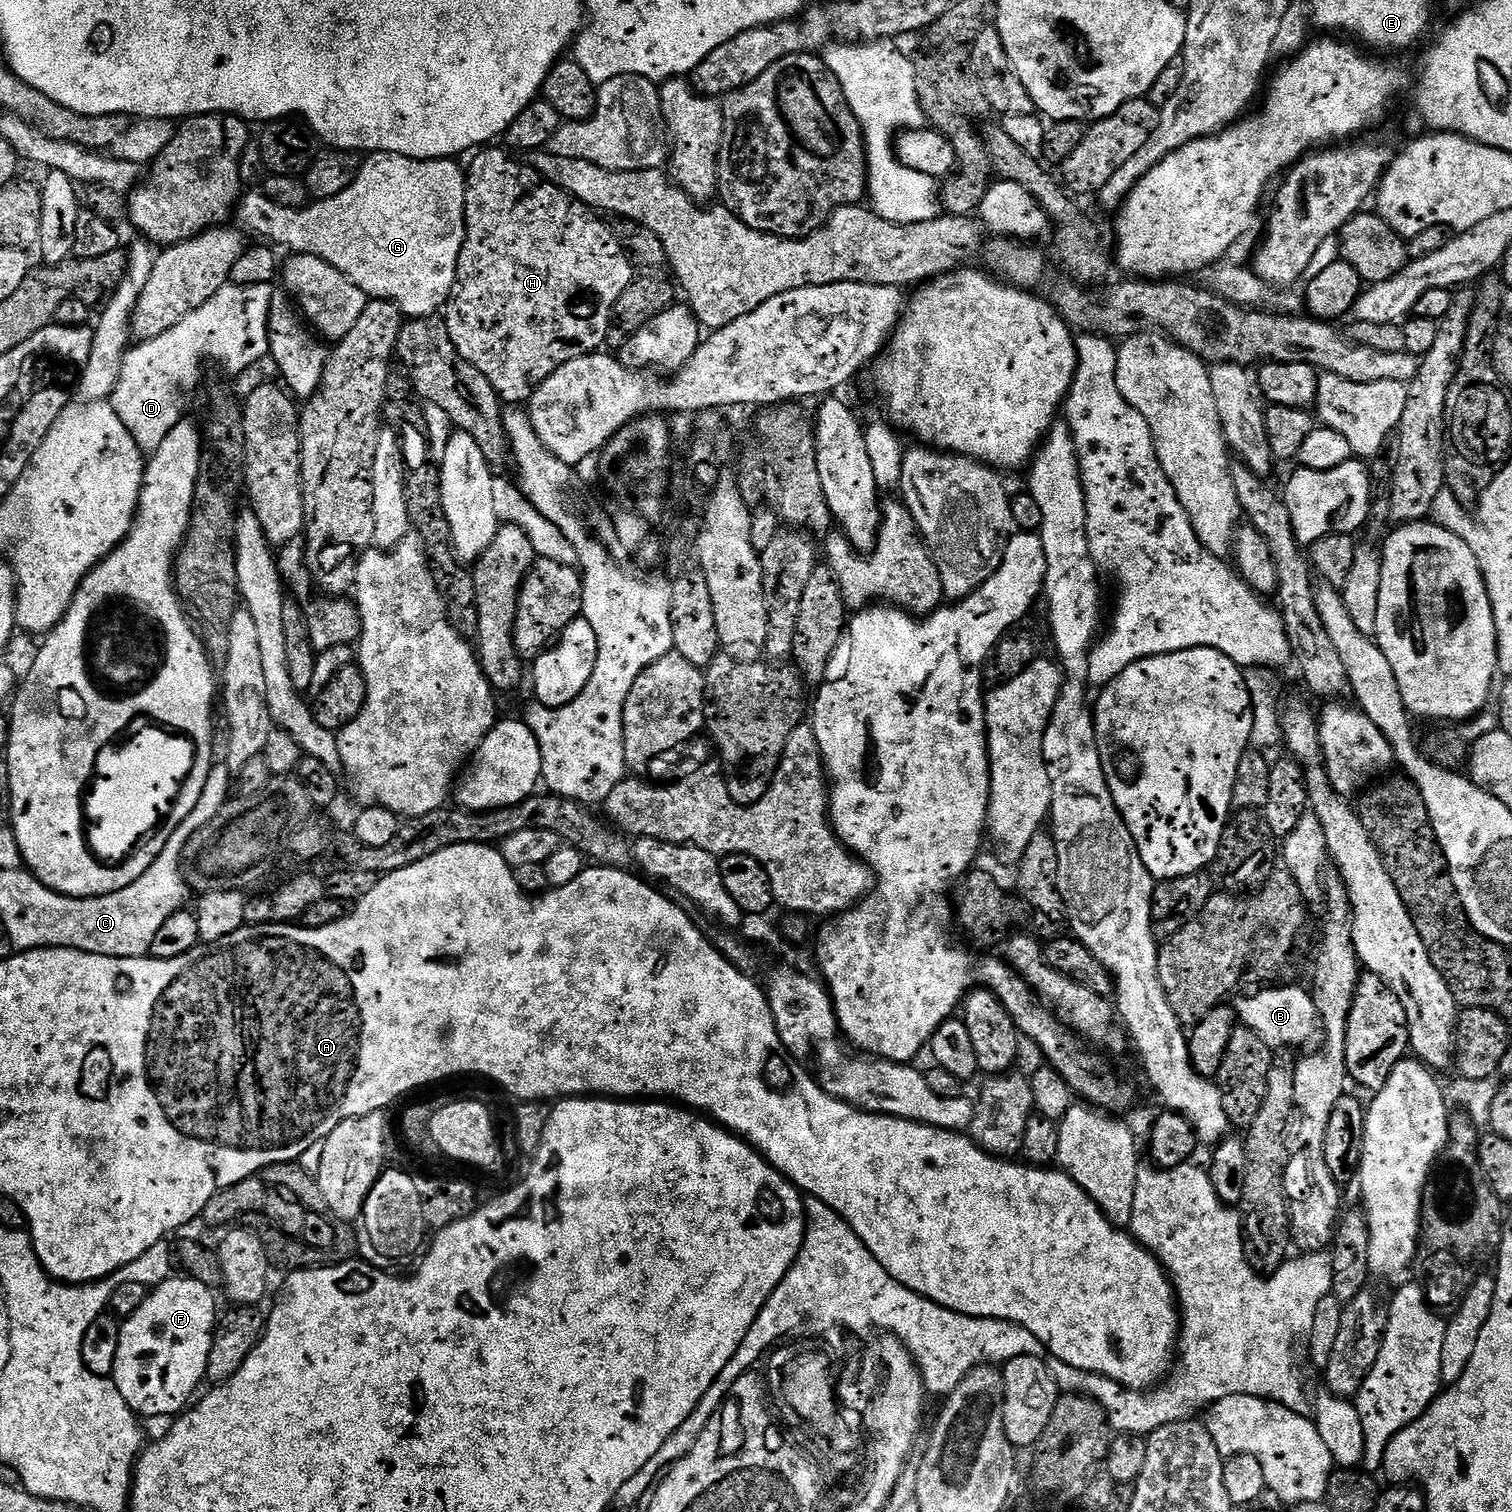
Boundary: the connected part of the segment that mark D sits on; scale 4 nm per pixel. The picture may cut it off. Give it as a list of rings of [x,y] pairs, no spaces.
[[[229,282],[166,334],[129,347],[110,403],[141,452],[156,452],[166,434],[181,423],[180,399],[184,392],[199,386],[204,360],[213,360],[236,376],[269,355],[268,311],[273,295],[273,289],[266,284],[243,288]]]

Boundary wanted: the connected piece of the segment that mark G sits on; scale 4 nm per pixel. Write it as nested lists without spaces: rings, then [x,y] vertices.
[[[378,152],[361,163],[360,173],[356,175],[354,182],[350,186],[346,186],[346,190],[342,190],[342,194],[338,194],[334,198],[326,198],[325,200],[309,203],[306,208],[286,210],[282,206],[274,206],[274,202],[270,202],[270,198],[266,198],[263,191],[252,190],[249,191],[252,192],[249,196],[248,193],[241,195],[234,209],[234,216],[235,219],[240,219],[250,231],[257,232],[260,238],[271,242],[273,245],[281,244],[284,248],[292,248],[288,250],[291,250],[293,253],[309,252],[311,256],[317,256],[326,262],[330,262],[330,266],[334,266],[334,270],[346,274],[346,278],[350,278],[350,282],[357,284],[370,298],[391,300],[400,307],[400,311],[405,317],[432,318],[447,305],[448,295],[451,294],[452,287],[456,281],[458,258],[464,245],[464,199],[466,198],[464,182],[466,172],[463,167],[459,168],[456,163],[457,161],[452,158],[447,160],[415,160],[414,158],[406,158],[402,154],[394,154],[393,152]]]

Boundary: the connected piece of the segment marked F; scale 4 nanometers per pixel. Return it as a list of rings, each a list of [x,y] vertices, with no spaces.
[[[169,1278],[155,1285],[149,1291],[146,1302],[142,1302],[142,1306],[138,1306],[138,1310],[134,1310],[134,1314],[121,1323],[124,1325],[120,1330],[119,1321],[114,1316],[105,1314],[96,1318],[83,1335],[82,1354],[87,1369],[96,1376],[110,1376],[122,1398],[140,1418],[175,1417],[185,1411],[186,1405],[197,1395],[196,1387],[200,1383],[203,1385],[206,1380],[206,1362],[218,1319],[216,1300],[212,1297],[215,1295],[213,1289],[202,1282],[187,1278],[176,1279]]]

